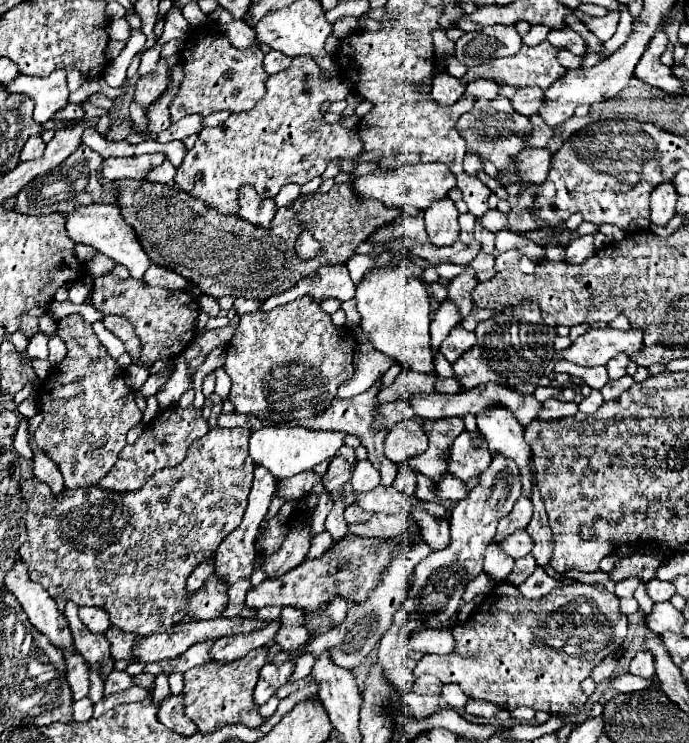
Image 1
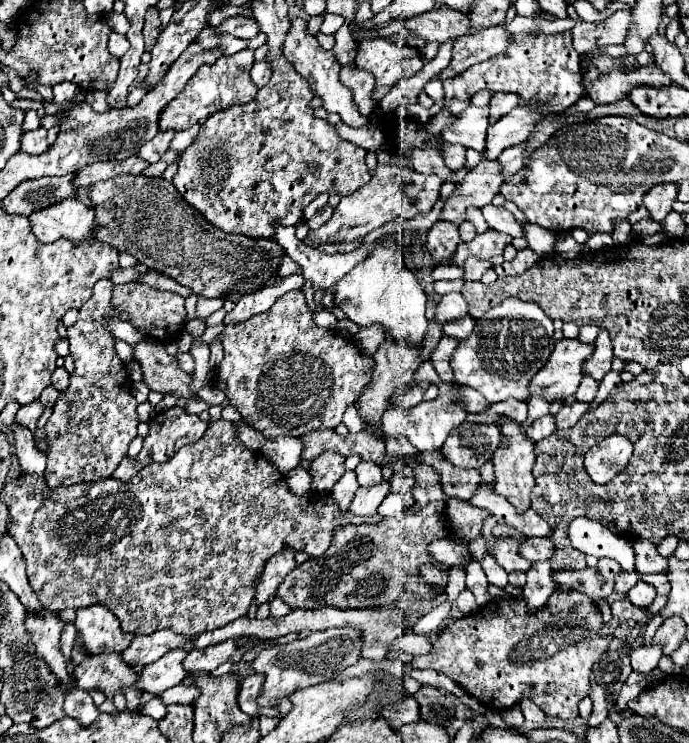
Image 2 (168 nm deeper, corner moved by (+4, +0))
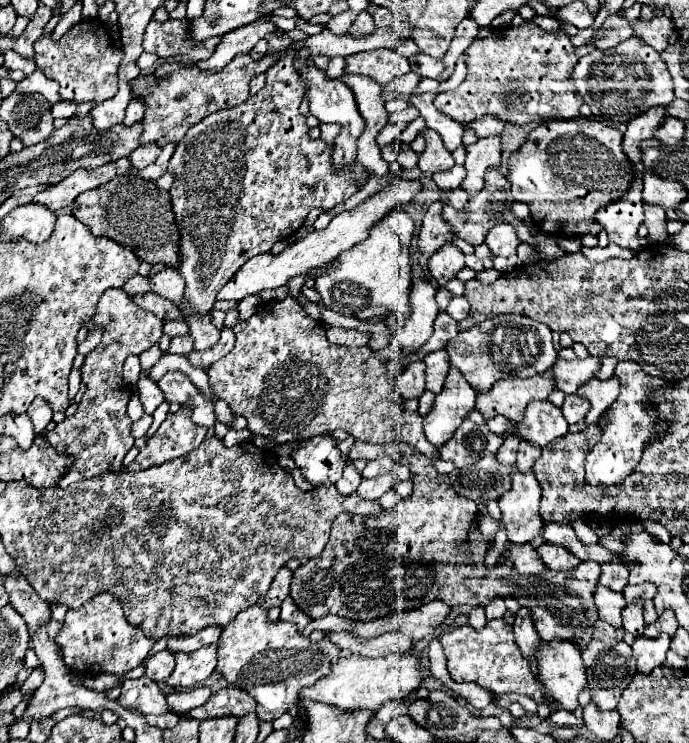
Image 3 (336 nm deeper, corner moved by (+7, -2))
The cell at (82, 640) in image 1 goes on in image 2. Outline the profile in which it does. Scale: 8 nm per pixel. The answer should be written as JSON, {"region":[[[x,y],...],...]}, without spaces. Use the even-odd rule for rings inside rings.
{"region":[[[76,641],[72,659],[76,665],[76,687],[80,689],[100,689],[108,695],[108,699],[112,699],[114,693],[122,689],[138,689],[138,673],[134,673],[134,669],[126,665],[120,655],[88,655],[78,649]]]}

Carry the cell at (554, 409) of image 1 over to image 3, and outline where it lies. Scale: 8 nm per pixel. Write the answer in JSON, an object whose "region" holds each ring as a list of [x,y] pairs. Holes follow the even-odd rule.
{"region":[[[521,439],[519,451],[517,451],[517,469],[519,469],[519,471],[529,471],[529,469],[533,467],[535,459],[539,457],[539,451],[541,451],[539,447],[535,447],[535,445],[531,445],[529,441]]]}

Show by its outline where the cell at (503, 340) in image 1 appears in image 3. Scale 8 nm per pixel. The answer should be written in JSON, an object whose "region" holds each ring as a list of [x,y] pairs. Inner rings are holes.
{"region":[[[499,315],[489,321],[459,331],[455,339],[447,343],[451,365],[457,367],[463,377],[479,391],[491,391],[493,383],[505,377],[531,377],[543,373],[557,361],[557,351],[551,341],[551,329],[527,315]]]}

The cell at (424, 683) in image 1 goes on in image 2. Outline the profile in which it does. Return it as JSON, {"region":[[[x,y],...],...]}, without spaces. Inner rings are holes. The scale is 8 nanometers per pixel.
{"region":[[[422,685],[422,689],[414,695],[420,705],[420,717],[434,725],[448,727],[456,715],[454,697],[446,697],[442,691],[430,685]]]}

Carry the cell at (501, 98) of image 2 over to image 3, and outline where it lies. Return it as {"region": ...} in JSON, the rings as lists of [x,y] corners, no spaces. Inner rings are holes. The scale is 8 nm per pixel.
{"region":[[[483,115],[479,119],[475,119],[473,123],[469,123],[469,127],[475,129],[477,137],[491,137],[491,135],[501,135],[505,129],[505,121],[501,121],[495,115]]]}

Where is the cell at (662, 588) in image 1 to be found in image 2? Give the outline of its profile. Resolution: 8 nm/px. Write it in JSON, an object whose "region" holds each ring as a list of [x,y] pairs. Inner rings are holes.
{"region":[[[638,581],[634,585],[634,589],[630,589],[630,593],[628,593],[628,599],[640,609],[646,609],[654,601],[654,597],[656,597],[656,589],[644,581]]]}

